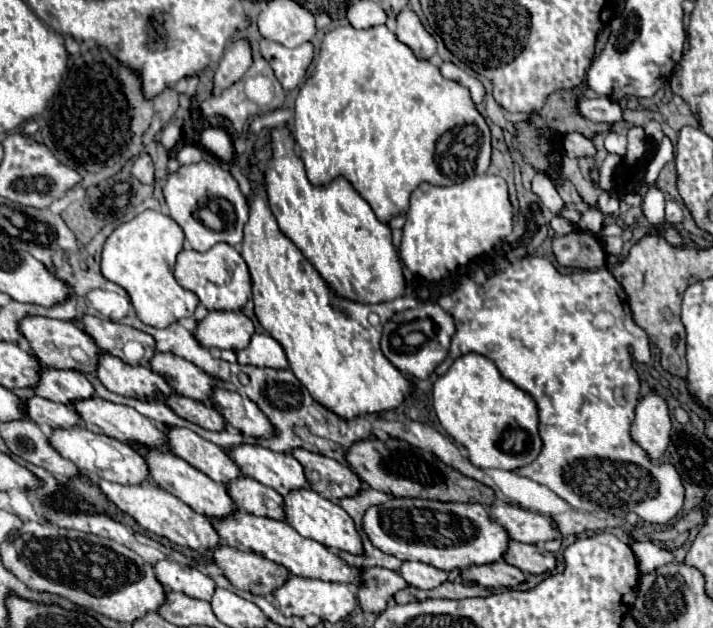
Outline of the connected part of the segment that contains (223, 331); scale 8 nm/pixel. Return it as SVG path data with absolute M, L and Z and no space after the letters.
M209 312L195 332L201 346L235 352L247 348L253 334L253 320L243 312Z

